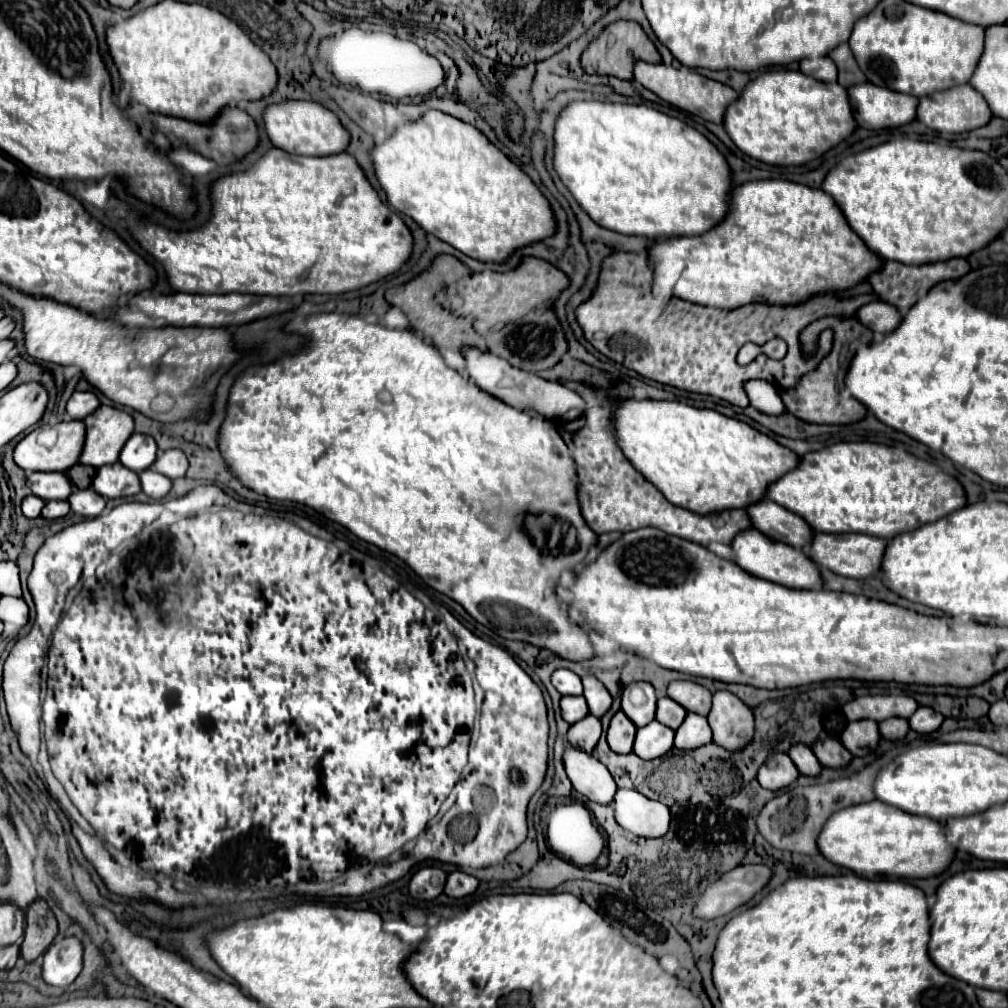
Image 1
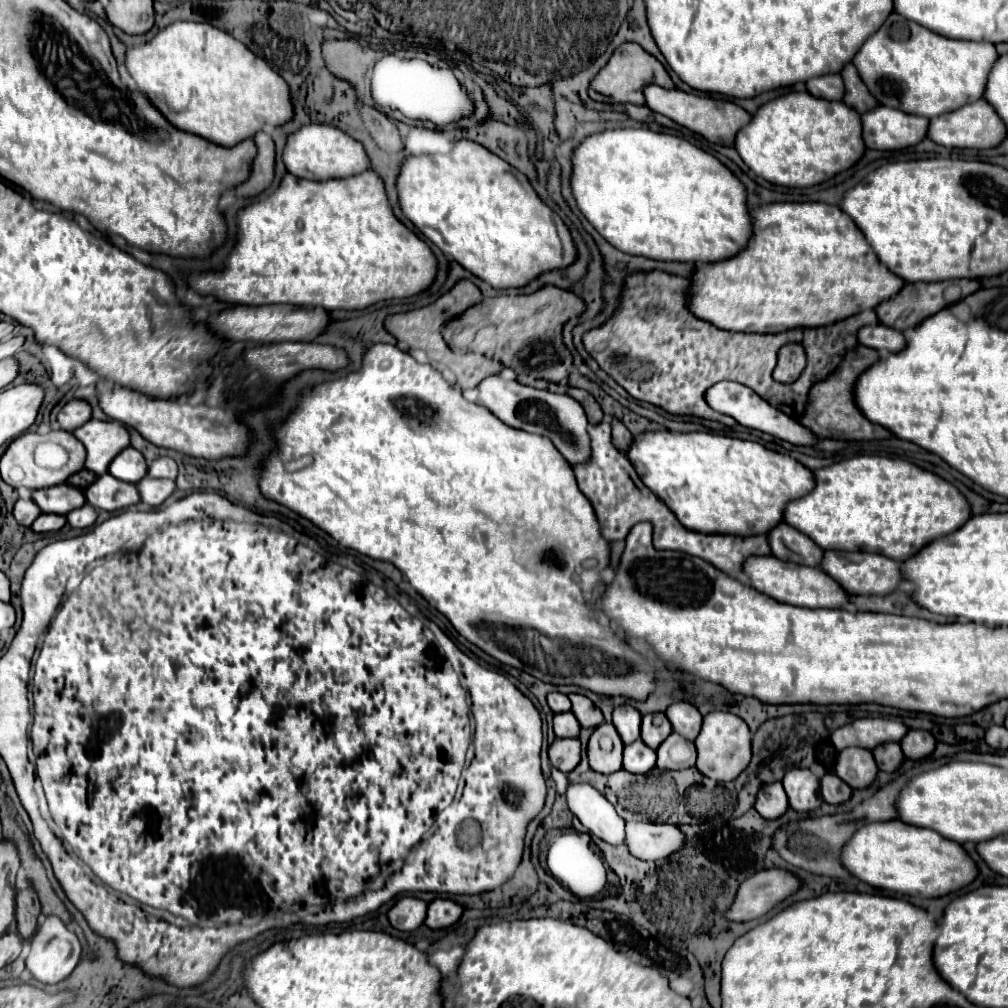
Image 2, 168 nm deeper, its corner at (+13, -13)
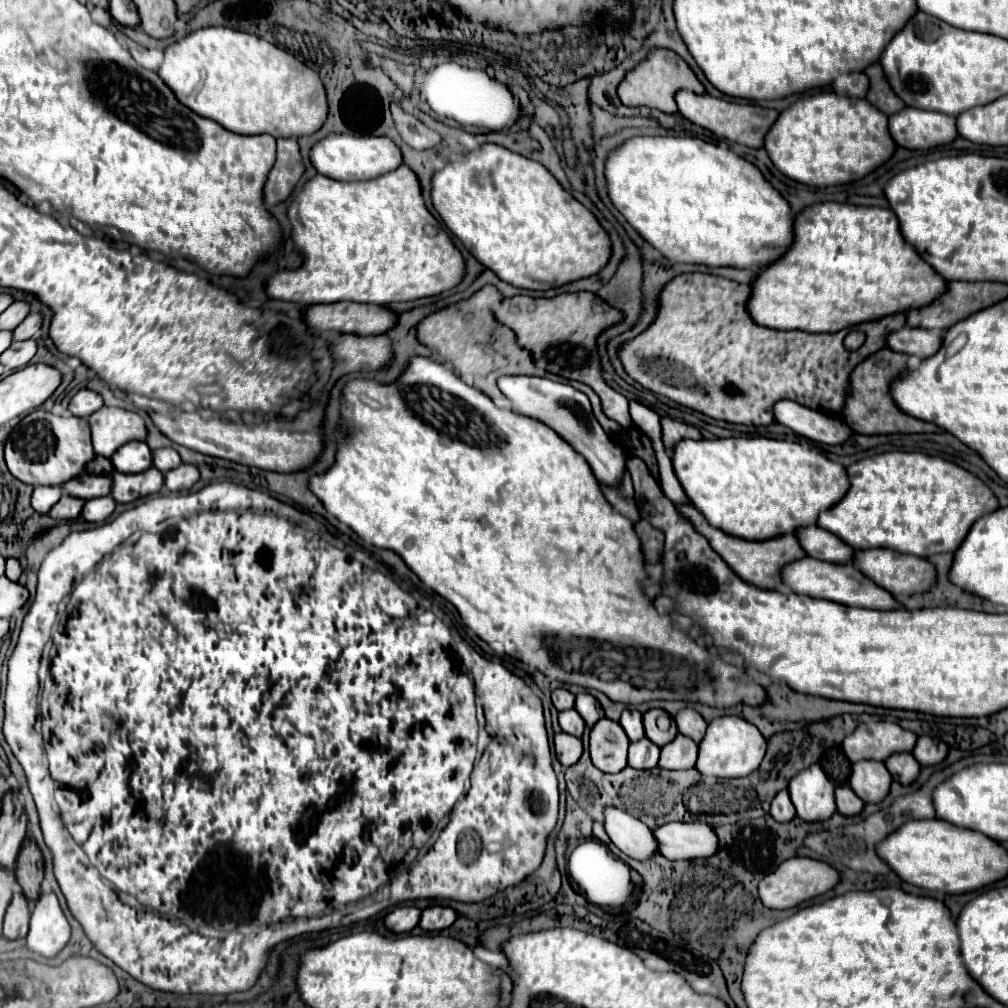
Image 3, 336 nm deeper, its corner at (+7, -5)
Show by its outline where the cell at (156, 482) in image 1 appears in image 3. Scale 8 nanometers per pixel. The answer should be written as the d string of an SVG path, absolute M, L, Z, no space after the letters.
M180 464L178 468L164 474L164 488L168 492L188 490L198 478L200 478L200 474L196 468L192 468L192 464Z

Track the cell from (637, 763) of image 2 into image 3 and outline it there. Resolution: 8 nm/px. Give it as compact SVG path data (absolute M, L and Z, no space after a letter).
M642 738L642 740L630 744L628 766L640 768L640 770L650 770L658 764L658 756L660 756L660 748L654 742L650 742L648 738Z

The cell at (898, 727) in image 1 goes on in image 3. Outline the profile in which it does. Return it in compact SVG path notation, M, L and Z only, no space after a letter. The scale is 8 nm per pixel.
M894 752L886 758L884 764L888 772L894 776L894 780L898 780L900 784L910 784L920 772L920 764L910 752Z

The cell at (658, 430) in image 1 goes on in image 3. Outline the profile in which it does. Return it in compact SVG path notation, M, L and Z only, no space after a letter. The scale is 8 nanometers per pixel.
M702 438L680 440L670 452L672 468L688 500L702 512L702 516L722 532L744 540L766 540L780 534L794 532L796 528L816 524L818 512L830 508L834 500L846 494L846 470L838 462L828 460L820 452L800 446L796 442L772 438Z

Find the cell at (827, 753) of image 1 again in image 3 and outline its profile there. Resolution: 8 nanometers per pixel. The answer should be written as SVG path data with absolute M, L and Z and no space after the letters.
M842 784L842 786L836 786L836 806L838 806L838 812L844 814L844 816L852 816L852 814L858 814L864 806L864 802L856 796L856 792L848 786L848 784Z

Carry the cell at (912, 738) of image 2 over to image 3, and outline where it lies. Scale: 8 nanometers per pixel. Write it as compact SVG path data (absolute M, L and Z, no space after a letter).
M920 736L912 750L914 758L924 766L942 762L946 758L946 752L948 752L948 744L942 740L934 740L930 736Z

